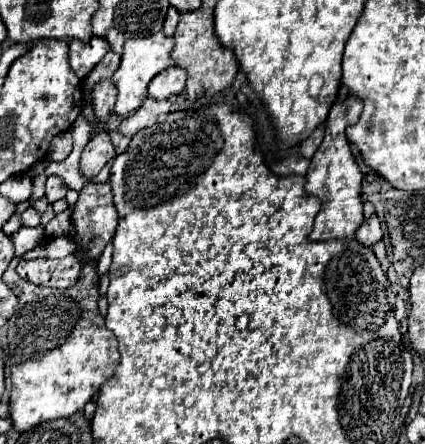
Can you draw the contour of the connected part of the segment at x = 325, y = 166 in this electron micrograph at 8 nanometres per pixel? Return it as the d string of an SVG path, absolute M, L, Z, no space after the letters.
M345 96L337 100L329 110L329 116L325 122L325 138L319 150L315 152L315 156L311 158L305 190L307 194L317 196L321 200L321 210L315 216L315 226L309 236L311 242L323 242L323 240L335 240L335 238L353 240L355 230L363 224L363 202L361 202L363 174L353 160L353 152L345 136L345 128L359 120L361 108L363 104L359 102L359 98Z

